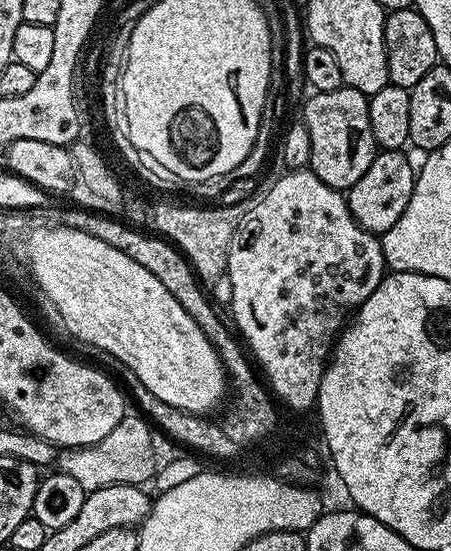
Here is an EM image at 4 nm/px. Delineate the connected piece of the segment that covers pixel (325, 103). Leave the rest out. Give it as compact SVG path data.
M346 86L332 92L317 92L308 97L301 120L309 130L310 171L315 172L317 178L321 178L321 182L325 182L331 188L352 188L357 178L361 178L361 174L369 170L377 154L373 126L369 122L371 101L364 92Z

